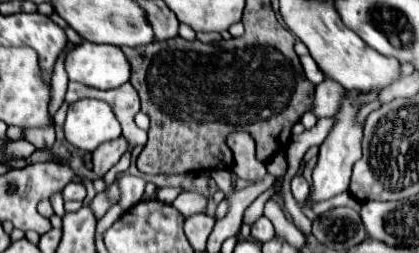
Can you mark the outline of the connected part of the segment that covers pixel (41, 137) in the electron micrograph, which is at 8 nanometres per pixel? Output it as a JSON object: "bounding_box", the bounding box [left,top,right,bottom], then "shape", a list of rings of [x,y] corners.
{"bounding_box":[23,121,55,149],"shape":[[[53,121],[45,127],[23,127],[23,139],[33,143],[37,149],[51,149],[51,145],[55,143]]]}

